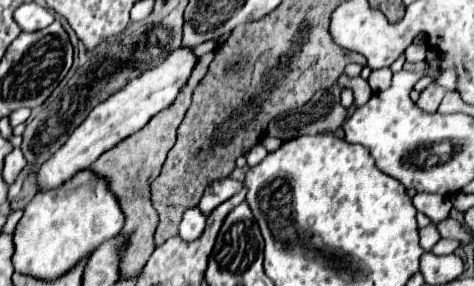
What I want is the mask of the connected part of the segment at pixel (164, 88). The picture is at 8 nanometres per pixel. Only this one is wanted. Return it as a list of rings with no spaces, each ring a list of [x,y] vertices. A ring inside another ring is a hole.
[[[177,48],[169,52],[163,64],[143,72],[139,78],[131,80],[123,90],[113,94],[113,98],[107,98],[105,102],[97,104],[87,120],[69,136],[69,140],[53,154],[41,168],[39,168],[39,186],[43,190],[51,190],[67,182],[73,174],[79,170],[89,168],[105,150],[111,150],[117,142],[131,136],[133,132],[141,130],[149,118],[153,118],[159,110],[165,110],[165,106],[173,104],[177,94],[181,92],[181,86],[189,80],[189,74],[193,72],[193,66],[197,64],[197,58],[193,48]]]

